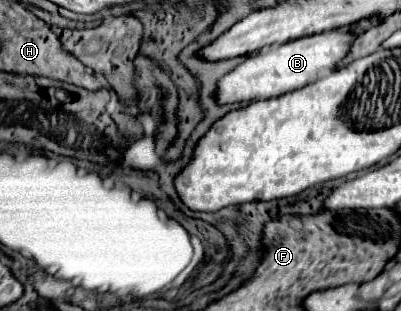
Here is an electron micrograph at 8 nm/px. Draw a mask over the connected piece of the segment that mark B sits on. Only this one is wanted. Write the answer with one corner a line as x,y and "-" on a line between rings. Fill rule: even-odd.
336,28
322,34
298,38
286,44
270,46
270,52
258,52
246,58
240,66
236,66
230,74
218,80
214,98
218,104
234,104
234,102
254,102
264,98
276,98
290,90
298,90
314,80
318,80
320,70
334,68
340,62
352,42
352,34
348,28

